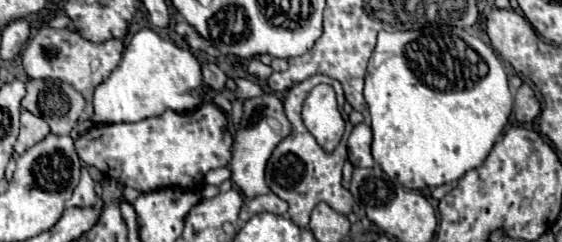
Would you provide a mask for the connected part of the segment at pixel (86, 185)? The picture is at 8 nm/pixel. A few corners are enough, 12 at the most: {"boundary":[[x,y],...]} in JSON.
{"boundary":[[83,168],[81,182],[67,208],[89,208],[97,204],[95,182]]}

